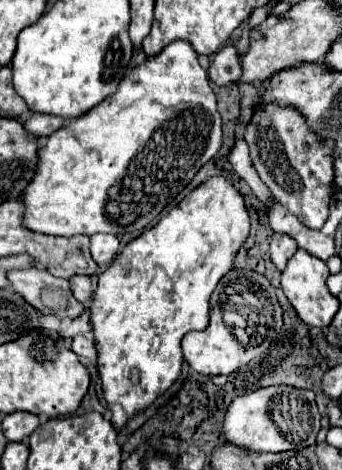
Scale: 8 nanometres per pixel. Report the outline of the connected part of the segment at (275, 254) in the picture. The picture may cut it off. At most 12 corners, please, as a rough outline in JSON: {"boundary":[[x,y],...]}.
{"boundary":[[272,234],[270,258],[278,272],[284,270],[296,242],[286,234]]}

